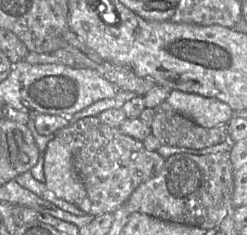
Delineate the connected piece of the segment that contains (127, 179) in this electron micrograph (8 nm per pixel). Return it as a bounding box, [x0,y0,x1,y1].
[54,116,166,216]

